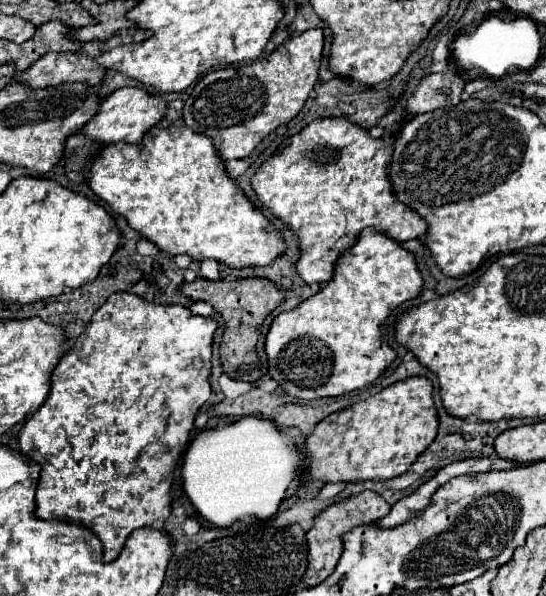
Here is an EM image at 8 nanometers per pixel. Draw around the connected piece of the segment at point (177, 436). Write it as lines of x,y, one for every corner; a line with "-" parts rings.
114,293
108,297
108,301
92,315
84,335
80,335
66,355
58,361
58,365
52,371
52,389
44,405
26,421
26,425
18,433
18,443
20,451
36,461
42,471
40,471
40,483
36,491
36,517
40,519
66,519
66,521
76,521
90,531
94,531
102,545
104,545
104,561
110,563
114,561
128,535
134,529
140,527
152,527
158,521
166,521
172,509
172,497
170,497
170,487
172,487
172,473
176,469
176,463
180,459
180,453
188,445
190,431
194,427
194,419
200,411
200,407
208,401
212,389
210,389
210,369
212,369
212,341
214,333
218,329
218,323
200,315
194,315
188,307
184,305
160,305
160,303
148,303
146,299
134,295
134,293

